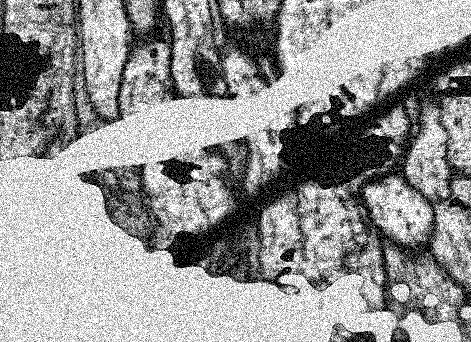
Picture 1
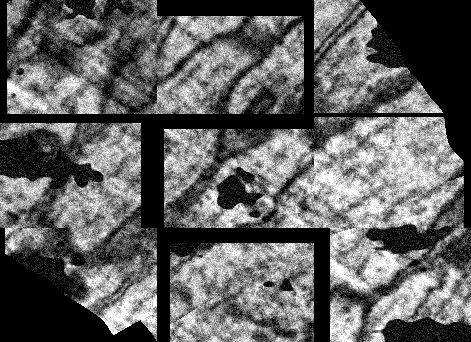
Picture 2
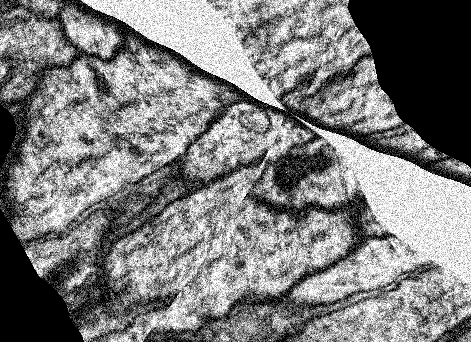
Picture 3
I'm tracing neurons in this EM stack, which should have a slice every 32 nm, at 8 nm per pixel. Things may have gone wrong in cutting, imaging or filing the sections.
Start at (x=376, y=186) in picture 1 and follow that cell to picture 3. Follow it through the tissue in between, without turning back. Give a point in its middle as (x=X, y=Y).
(x=84, y=27)

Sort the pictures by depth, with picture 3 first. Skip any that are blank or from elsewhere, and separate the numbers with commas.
3, 2, 1

